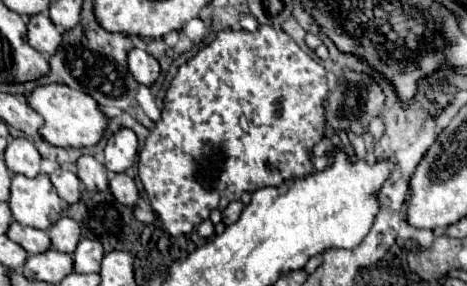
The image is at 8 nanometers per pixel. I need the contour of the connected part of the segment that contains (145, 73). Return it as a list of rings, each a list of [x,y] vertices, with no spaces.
[[[133,49],[129,53],[129,71],[137,79],[137,83],[149,87],[149,85],[153,85],[157,81],[159,73],[161,73],[161,67],[159,67],[157,59],[151,57],[147,51]]]

